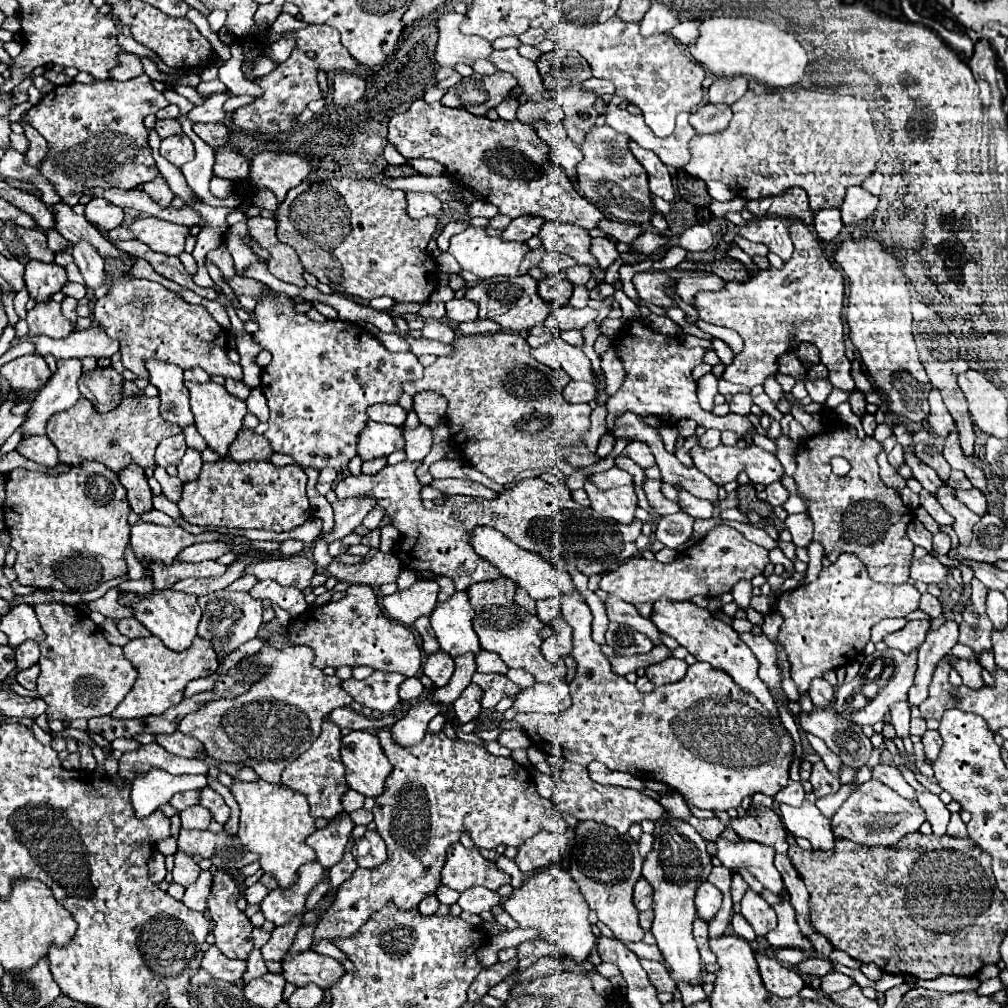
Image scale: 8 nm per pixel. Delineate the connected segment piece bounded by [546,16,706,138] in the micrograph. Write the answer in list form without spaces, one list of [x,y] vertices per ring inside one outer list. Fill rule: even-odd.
[[[612,16],[602,24],[560,22],[546,32],[546,38],[550,38],[558,48],[576,50],[590,64],[594,78],[610,80],[616,86],[616,94],[626,96],[632,104],[636,104],[642,110],[646,124],[658,138],[666,138],[670,136],[670,132],[674,132],[674,118],[678,112],[694,112],[700,106],[702,82],[706,78],[706,72],[700,64],[692,62],[686,54],[682,54],[682,50],[678,48],[678,44],[670,34],[642,36],[640,26],[636,22],[624,22],[618,16]]]

